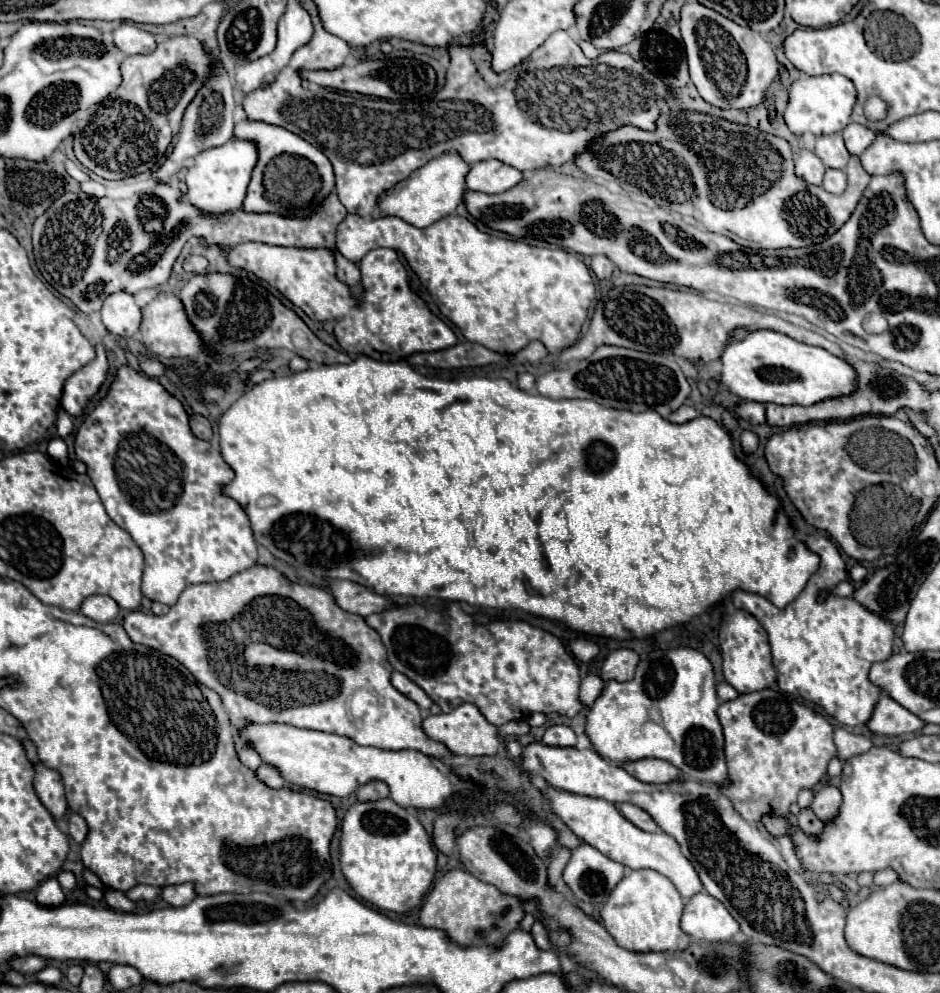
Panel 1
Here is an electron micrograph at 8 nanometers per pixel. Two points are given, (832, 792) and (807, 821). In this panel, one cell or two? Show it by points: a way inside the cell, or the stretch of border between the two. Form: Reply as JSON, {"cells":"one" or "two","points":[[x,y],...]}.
{"cells":"two","points":[[810,807],[814,811],[814,814],[818,816],[818,818],[822,820],[823,823]]}

